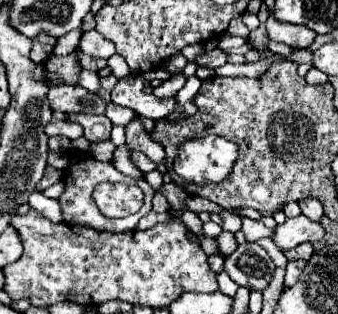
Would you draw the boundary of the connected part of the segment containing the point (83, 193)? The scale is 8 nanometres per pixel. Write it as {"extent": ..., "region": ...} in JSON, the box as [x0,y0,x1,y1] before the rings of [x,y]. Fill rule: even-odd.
{"extent":[59,152,155,232],"region":[[[71,152],[71,164],[69,168],[65,170],[65,182],[67,182],[67,190],[61,194],[59,198],[59,204],[63,208],[63,218],[65,222],[71,222],[71,224],[77,224],[77,226],[89,226],[89,228],[95,228],[95,230],[101,230],[101,232],[131,232],[135,230],[137,222],[147,214],[151,212],[153,208],[153,196],[155,196],[155,190],[145,182],[145,180],[133,180],[125,174],[121,174],[111,162],[97,162],[93,160],[93,156],[89,152],[85,154],[79,154],[79,152]],[[103,182],[127,182],[127,184],[137,184],[143,194],[145,194],[145,204],[139,212],[131,214],[131,216],[125,216],[125,218],[107,218],[99,212],[95,200],[93,200],[93,190],[103,184]]]}

